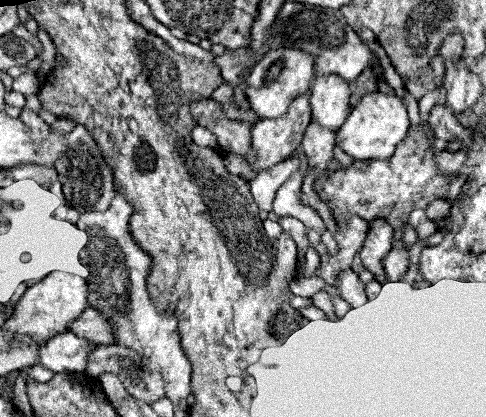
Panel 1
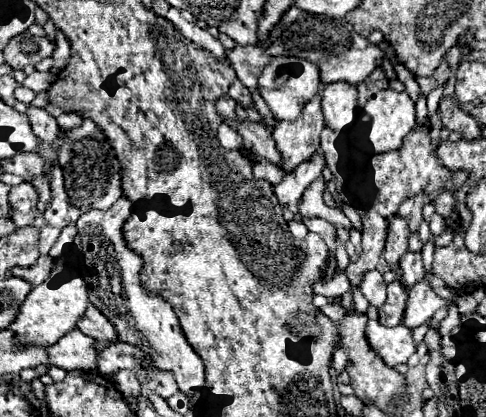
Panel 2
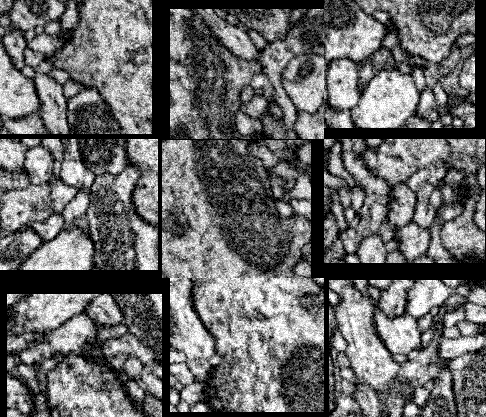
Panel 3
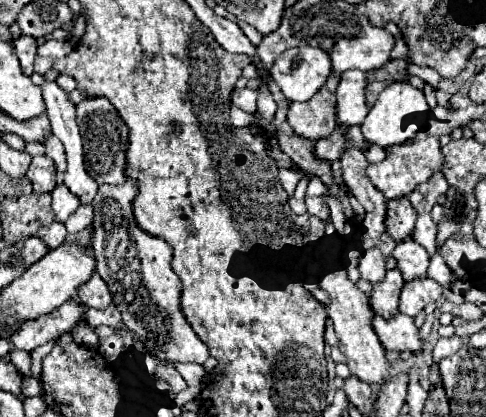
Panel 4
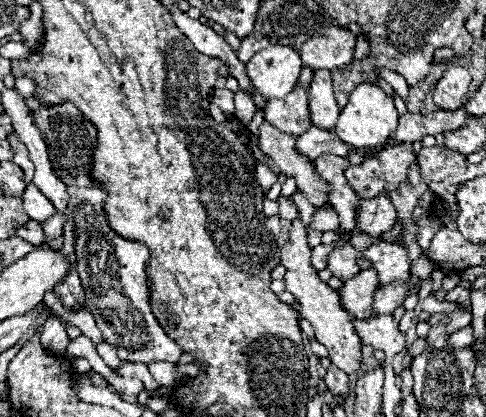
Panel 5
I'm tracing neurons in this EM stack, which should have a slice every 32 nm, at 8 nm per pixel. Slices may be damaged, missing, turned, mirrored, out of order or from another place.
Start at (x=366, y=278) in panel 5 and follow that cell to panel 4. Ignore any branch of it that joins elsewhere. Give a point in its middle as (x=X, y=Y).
(x=384, y=299)

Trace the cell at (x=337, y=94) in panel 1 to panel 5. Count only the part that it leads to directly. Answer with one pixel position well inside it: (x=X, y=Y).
(x=324, y=109)

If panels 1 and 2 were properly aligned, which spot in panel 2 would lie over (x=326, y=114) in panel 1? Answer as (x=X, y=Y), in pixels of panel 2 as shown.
(x=338, y=115)

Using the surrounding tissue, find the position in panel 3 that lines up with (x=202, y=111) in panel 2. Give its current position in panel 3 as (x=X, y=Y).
(x=220, y=97)

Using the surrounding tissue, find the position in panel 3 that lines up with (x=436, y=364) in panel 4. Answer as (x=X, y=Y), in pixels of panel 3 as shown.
(x=441, y=365)

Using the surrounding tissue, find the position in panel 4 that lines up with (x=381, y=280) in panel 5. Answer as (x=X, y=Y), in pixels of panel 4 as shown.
(x=403, y=282)

